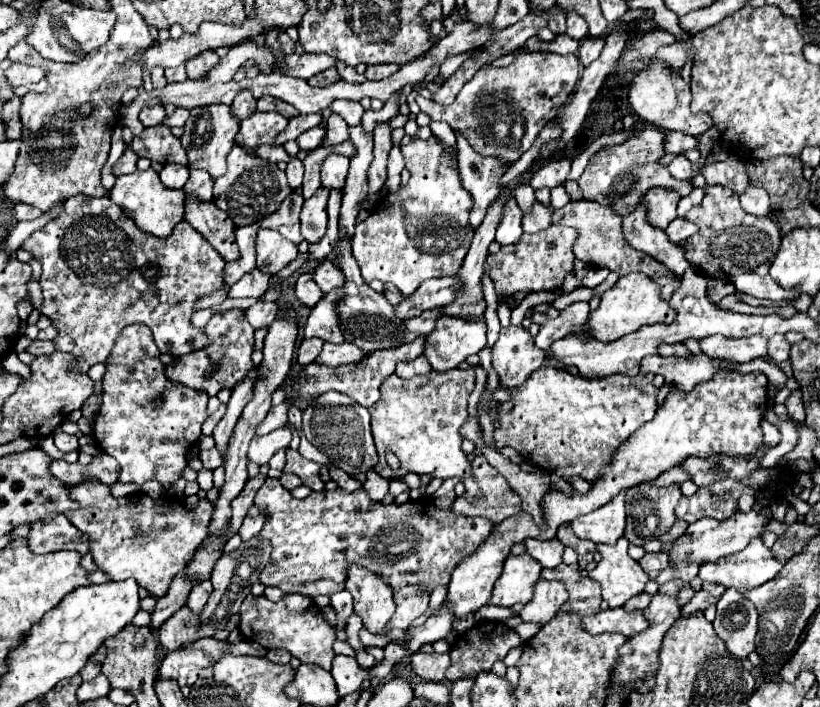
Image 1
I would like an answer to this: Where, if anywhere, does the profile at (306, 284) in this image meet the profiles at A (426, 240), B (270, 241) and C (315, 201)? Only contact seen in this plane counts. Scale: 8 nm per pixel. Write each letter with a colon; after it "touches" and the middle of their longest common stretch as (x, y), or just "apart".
A: apart
B: apart
C: apart

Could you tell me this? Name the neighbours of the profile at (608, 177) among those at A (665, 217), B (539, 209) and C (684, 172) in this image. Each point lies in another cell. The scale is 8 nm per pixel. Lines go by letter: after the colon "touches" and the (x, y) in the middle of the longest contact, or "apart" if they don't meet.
A: touches (663, 188)
B: touches (604, 205)
C: touches (675, 177)

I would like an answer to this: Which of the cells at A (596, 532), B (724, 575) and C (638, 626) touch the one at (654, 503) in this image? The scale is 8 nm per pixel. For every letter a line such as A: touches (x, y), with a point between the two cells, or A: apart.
A: touches (625, 513)
B: apart
C: apart

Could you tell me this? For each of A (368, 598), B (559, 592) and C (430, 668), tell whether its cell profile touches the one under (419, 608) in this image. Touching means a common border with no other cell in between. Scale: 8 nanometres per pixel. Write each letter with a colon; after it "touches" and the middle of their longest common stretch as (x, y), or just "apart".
A: touches (395, 610)
B: apart
C: apart

